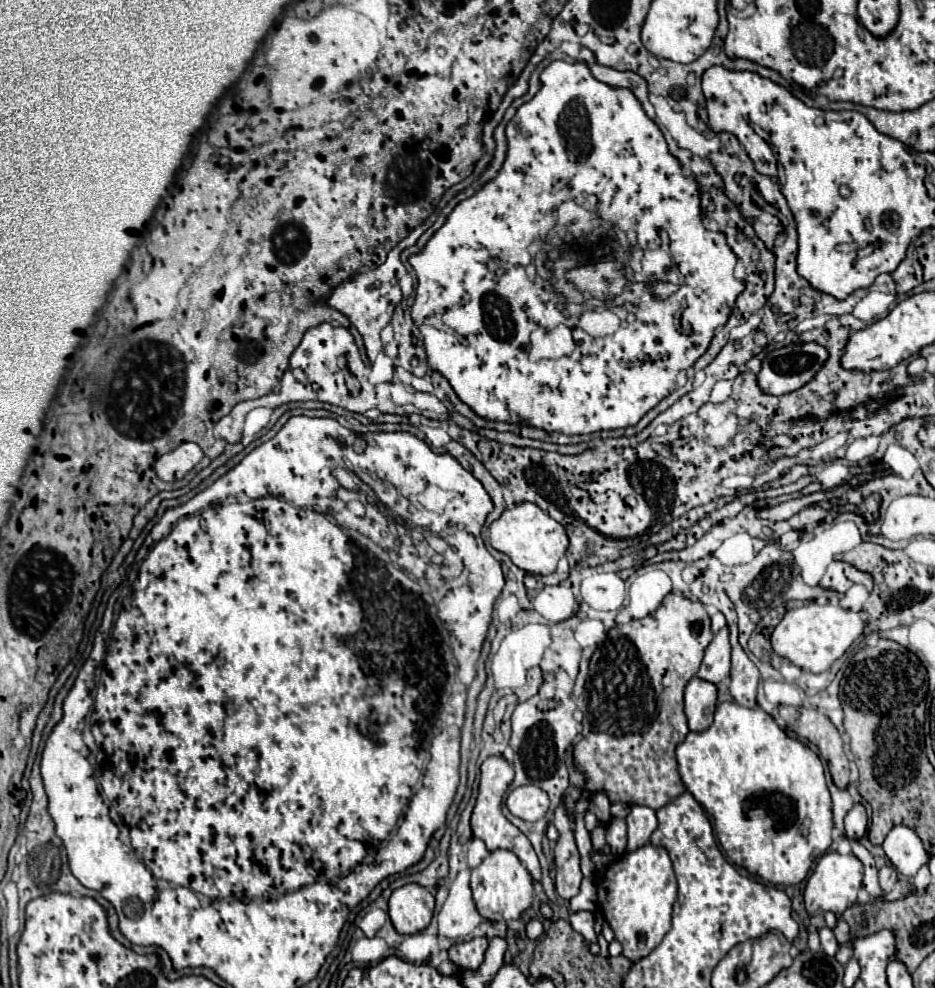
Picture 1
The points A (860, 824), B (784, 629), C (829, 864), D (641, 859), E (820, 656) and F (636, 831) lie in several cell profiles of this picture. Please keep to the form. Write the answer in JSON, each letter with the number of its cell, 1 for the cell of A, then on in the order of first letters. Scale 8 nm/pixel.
{"A":1,"B":2,"C":3,"D":4,"E":2,"F":5}

